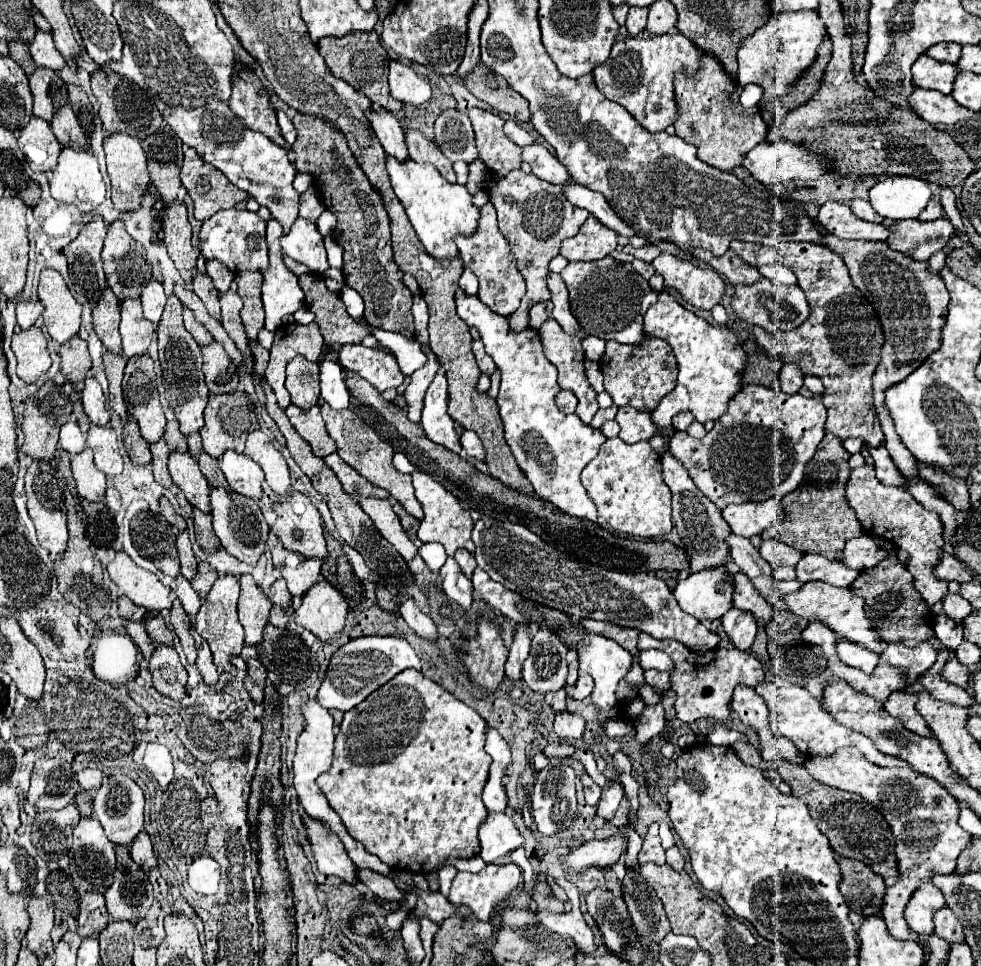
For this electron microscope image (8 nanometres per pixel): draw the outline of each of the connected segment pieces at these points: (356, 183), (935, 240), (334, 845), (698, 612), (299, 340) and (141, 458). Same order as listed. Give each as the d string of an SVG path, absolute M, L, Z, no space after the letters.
M297 112L293 116L293 124L297 128L297 142L291 146L291 150L295 152L295 168L299 172L309 172L313 176L313 186L321 194L321 198L325 202L325 208L337 216L337 228L333 232L333 238L345 250L343 252L345 284L361 294L361 298L365 302L365 320L369 324L381 328L381 330L399 332L405 338L413 338L415 336L415 326L413 326L413 316L411 316L413 300L411 300L411 292L407 290L407 286L401 280L403 272L399 270L399 266L393 260L391 234L389 234L389 216L387 216L387 212L383 208L381 196L369 184L365 172L359 168L359 164L357 164L353 152L349 150L347 140L343 138L341 130L333 130L333 126L325 118L317 118L317 116L301 114L301 112Z
M945 218L933 222L921 222L921 220L891 222L889 228L893 230L889 246L917 260L929 260L931 254L943 250L947 242L955 236L953 224Z
M305 818L303 824L307 830L307 840L313 848L313 856L319 872L335 874L349 884L357 882L355 866L353 862L349 862L349 856L345 854L345 848L337 838L337 834L333 834L325 822L319 822L313 818Z
M727 566L689 574L673 590L681 610L699 618L721 618L733 606L733 576Z
M283 324L275 332L275 342L271 348L271 360L265 370L265 380L273 388L277 396L277 404L285 410L291 404L291 396L285 388L285 366L295 356L305 356L311 362L317 362L323 354L323 336L319 332L319 326L307 324Z
M127 418L127 424L123 426L123 442L125 442L125 448L131 456L131 460L137 464L137 466L143 466L143 464L151 464L151 452L149 452L149 444L145 442L145 438L141 436L139 432L139 426L135 422L135 418Z

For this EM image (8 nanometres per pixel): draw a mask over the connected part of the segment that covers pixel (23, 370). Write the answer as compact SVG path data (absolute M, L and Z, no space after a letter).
M37 326L17 330L13 334L11 348L17 356L17 376L27 384L35 382L49 370L51 358L47 350L47 340Z

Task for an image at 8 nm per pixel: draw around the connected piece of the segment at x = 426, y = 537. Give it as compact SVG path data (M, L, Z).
M415 470L415 474L411 474L411 478L413 478L413 486L415 486L415 498L421 502L421 508L423 508L423 520L421 520L419 534L417 534L421 538L421 542L443 544L447 550L447 556L453 556L455 550L459 550L459 548L467 548L469 552L475 552L475 544L471 540L473 520L471 520L469 510L463 510L461 504L457 502L457 498L453 498L453 494L449 494L439 482L429 478L429 474Z

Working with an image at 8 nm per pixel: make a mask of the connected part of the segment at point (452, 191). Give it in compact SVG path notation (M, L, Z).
M387 156L385 166L391 178L391 186L399 202L403 204L411 226L415 228L419 240L423 242L425 250L437 258L453 258L457 256L457 246L453 242L455 234L473 234L477 230L477 214L479 208L471 204L471 194L465 186L449 184L433 164L417 164L415 160L399 162L397 158Z

